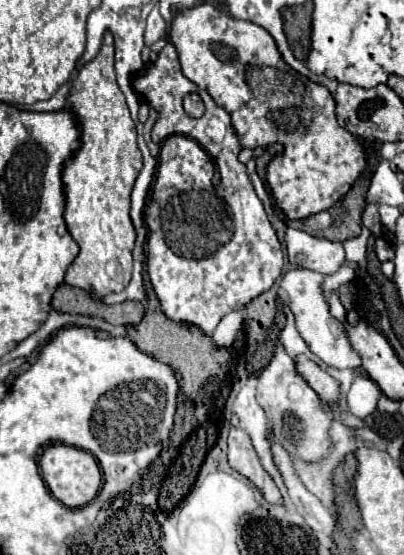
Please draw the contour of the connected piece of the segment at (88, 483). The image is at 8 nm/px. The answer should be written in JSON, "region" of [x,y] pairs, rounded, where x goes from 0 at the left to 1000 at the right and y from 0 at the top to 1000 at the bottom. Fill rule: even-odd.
{"region":[[[134,800],[109,807],[104,822],[99,822],[99,847],[104,847],[104,861],[119,872],[124,886],[163,912],[173,915],[193,915],[218,908],[223,901],[233,901],[233,894],[248,883],[252,872],[252,854],[248,843],[233,829],[228,818],[178,807],[178,804],[158,804],[158,800]]]}

